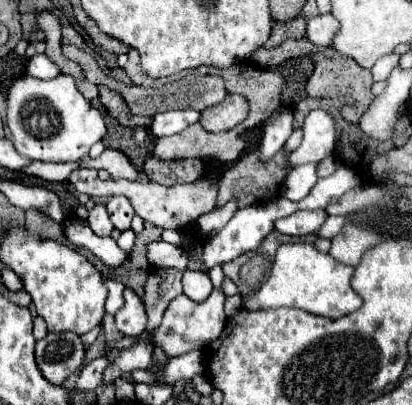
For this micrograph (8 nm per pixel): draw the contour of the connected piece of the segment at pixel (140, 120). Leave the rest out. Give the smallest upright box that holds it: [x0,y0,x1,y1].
[100,86,152,128]

